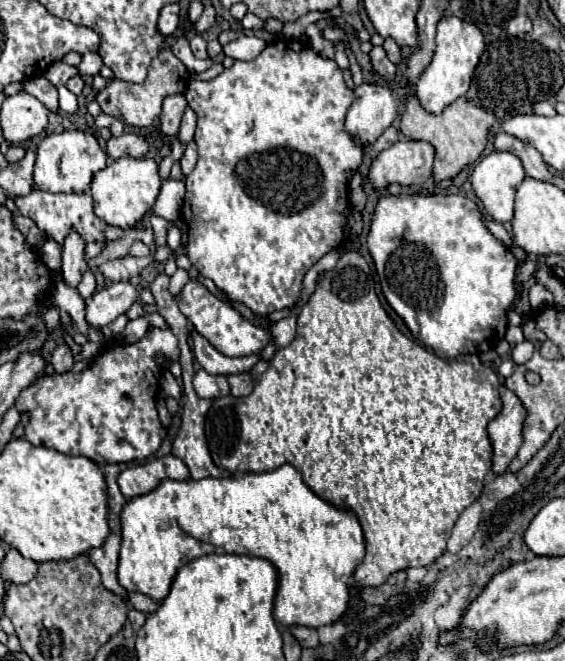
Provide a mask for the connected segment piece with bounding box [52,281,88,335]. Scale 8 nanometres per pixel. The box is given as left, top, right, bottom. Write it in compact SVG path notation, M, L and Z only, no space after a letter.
M59 281L52 292L53 305L60 311L68 313L76 325L76 331L82 335L88 335L88 323L84 319L84 299L78 295L78 291L70 291L63 281Z

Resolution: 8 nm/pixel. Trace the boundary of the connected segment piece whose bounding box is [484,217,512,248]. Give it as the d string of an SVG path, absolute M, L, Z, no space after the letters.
M484 217L484 225L504 245L509 248L512 246L512 235L508 233L503 224Z

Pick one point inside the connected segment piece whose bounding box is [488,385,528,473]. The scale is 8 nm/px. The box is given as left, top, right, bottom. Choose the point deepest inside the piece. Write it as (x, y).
(505, 431)

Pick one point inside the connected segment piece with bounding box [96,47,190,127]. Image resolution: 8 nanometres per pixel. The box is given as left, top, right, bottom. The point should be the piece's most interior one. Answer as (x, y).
(136, 104)

